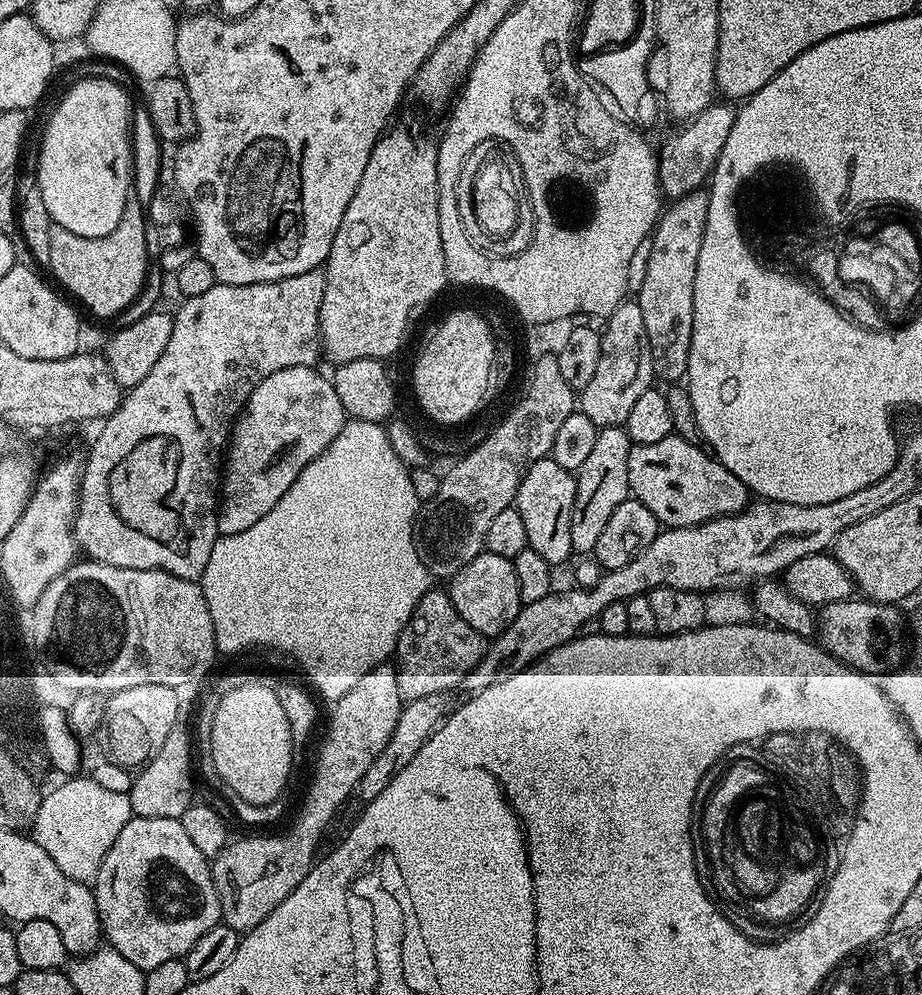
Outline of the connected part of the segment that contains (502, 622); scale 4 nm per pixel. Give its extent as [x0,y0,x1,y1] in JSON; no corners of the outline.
[446,550,522,638]

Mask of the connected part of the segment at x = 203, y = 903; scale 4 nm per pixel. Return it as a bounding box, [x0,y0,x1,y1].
[94,816,221,969]

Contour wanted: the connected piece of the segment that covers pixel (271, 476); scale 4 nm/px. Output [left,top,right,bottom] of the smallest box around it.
[216,366,346,536]

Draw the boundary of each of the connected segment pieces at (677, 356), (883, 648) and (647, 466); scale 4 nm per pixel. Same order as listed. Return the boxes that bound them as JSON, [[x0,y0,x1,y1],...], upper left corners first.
[[638,190,710,382],[818,598,905,674],[628,434,748,528]]

